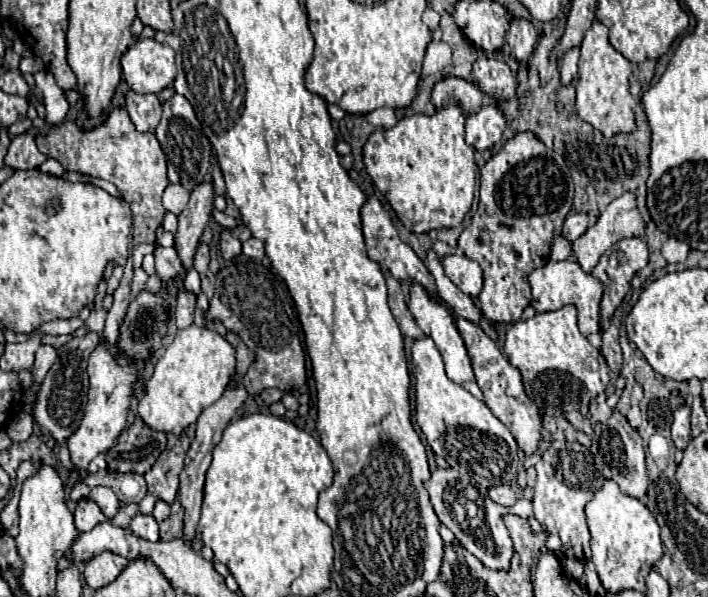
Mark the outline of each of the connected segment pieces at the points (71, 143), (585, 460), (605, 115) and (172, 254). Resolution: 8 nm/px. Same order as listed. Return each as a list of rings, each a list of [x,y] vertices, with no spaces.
[[[112,108],[106,122],[92,128],[82,130],[76,122],[62,122],[52,126],[46,134],[36,136],[38,150],[44,156],[56,158],[64,170],[74,170],[82,174],[90,174],[102,180],[112,182],[122,198],[132,208],[132,242],[130,248],[136,244],[156,244],[156,230],[164,218],[162,206],[162,192],[168,184],[166,178],[166,156],[152,132],[136,132],[134,124],[126,110]]]
[[[552,442],[536,464],[538,480],[534,486],[534,516],[542,528],[562,538],[562,554],[566,558],[588,560],[590,558],[590,532],[586,526],[584,506],[592,500],[594,492],[602,488],[602,476],[594,468],[594,458],[588,448],[576,444],[568,448],[564,442]]]
[[[594,20],[590,30],[582,40],[582,54],[578,62],[578,84],[576,84],[576,112],[578,116],[612,138],[616,134],[630,134],[636,130],[634,108],[640,102],[642,83],[650,83],[655,74],[655,61],[646,60],[640,64],[624,58],[610,42],[608,28]]]
[[[160,246],[160,248],[156,250],[154,258],[156,258],[156,274],[158,274],[164,282],[168,282],[170,278],[174,278],[176,274],[182,272],[182,262],[180,262],[180,258],[178,258],[176,246],[172,246],[172,248],[162,248],[162,246]]]

